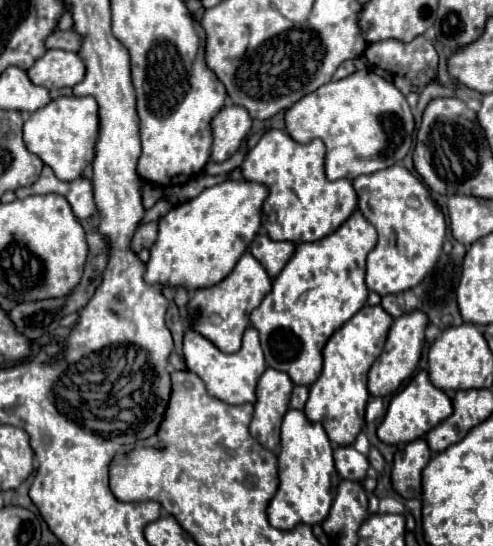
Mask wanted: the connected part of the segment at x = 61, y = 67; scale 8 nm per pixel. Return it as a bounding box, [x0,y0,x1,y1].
[28,49,84,93]

